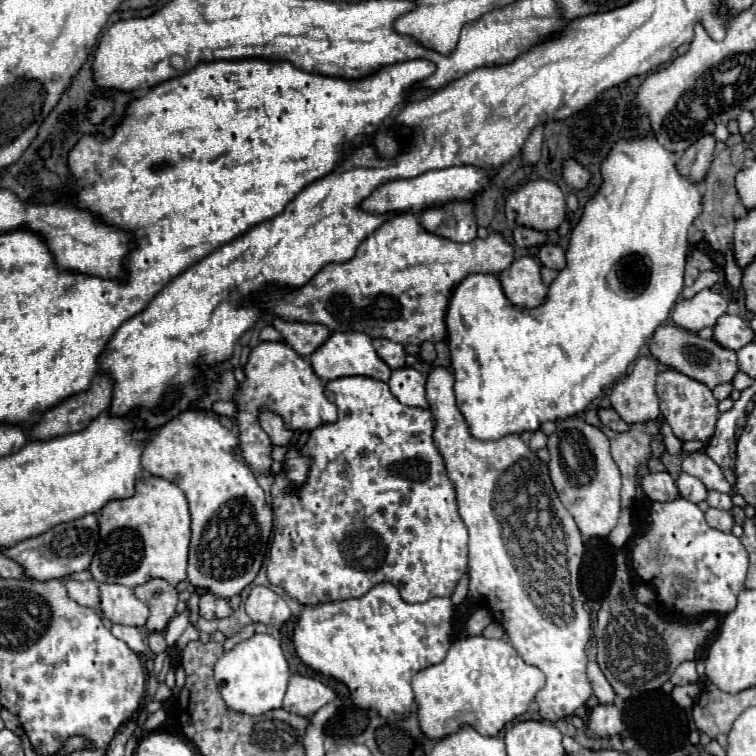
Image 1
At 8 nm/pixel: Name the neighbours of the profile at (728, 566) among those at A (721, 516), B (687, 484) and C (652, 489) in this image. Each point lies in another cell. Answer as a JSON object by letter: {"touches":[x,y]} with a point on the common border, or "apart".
{"A":{"touches":[712,526]},"B":{"touches":[687,499]},"C":{"touches":[666,500]}}

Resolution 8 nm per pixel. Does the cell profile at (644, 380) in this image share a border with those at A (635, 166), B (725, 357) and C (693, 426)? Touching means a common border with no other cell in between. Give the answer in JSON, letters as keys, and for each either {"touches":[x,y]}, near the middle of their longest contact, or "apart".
{"A":{"touches":[627,373]},"B":{"touches":[655,358]},"C":{"touches":[657,393]}}

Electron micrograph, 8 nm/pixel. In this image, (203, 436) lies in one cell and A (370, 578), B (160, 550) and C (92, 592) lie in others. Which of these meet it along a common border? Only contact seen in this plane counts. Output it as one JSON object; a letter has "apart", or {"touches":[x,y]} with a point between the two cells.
{"A":{"touches":[271,533]},"B":{"touches":[189,514]},"C":"apart"}

